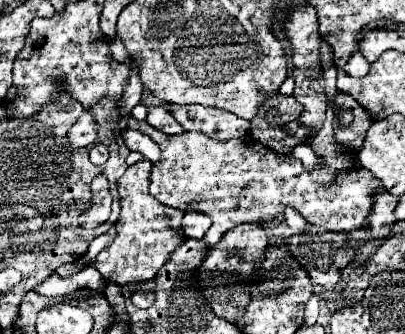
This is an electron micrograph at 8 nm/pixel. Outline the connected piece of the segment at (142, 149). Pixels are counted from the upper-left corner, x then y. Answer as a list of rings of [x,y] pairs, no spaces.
[[[127,129],[127,131],[123,133],[123,137],[125,137],[125,143],[127,143],[127,147],[129,147],[131,151],[143,153],[151,163],[159,159],[159,149],[157,149],[157,145],[155,145],[147,135]]]

